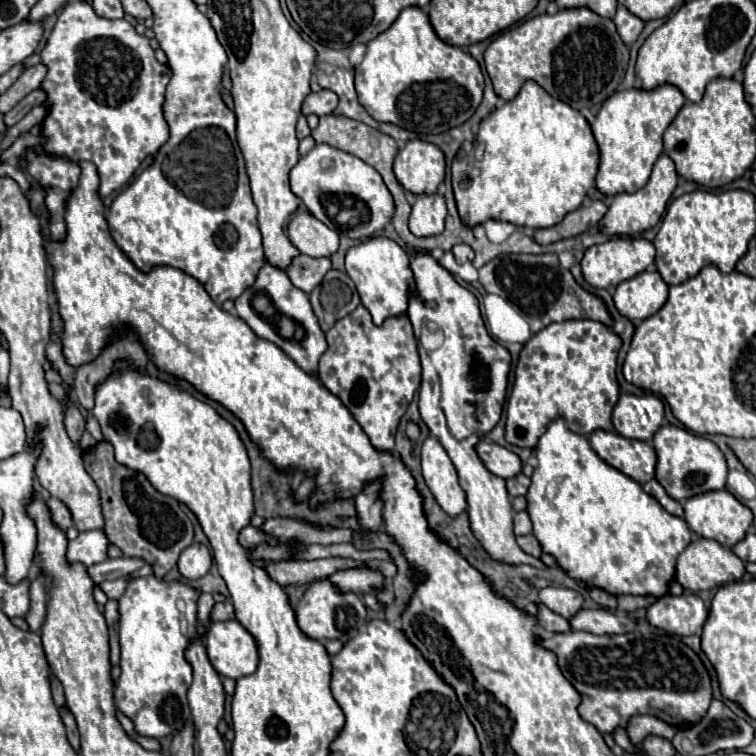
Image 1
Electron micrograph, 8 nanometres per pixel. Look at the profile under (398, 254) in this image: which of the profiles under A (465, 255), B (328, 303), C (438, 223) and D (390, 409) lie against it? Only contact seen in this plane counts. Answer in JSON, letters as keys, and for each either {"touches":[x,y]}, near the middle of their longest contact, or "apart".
{"A":"apart","B":{"touches":[354,286]},"C":"apart","D":{"touches":[384,321]}}

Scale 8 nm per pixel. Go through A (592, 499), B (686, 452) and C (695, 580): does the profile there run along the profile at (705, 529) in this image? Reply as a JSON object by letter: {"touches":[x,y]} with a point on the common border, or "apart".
{"A":{"touches":[688,526]},"B":{"touches":[703,492]},"C":{"touches":[714,540]}}

